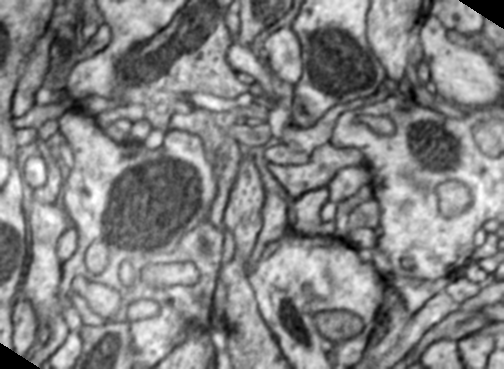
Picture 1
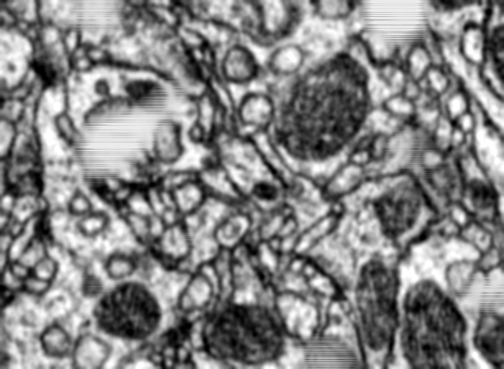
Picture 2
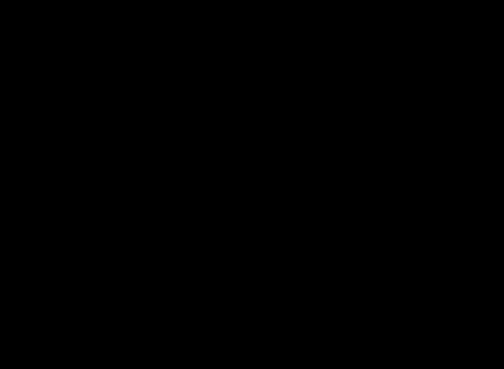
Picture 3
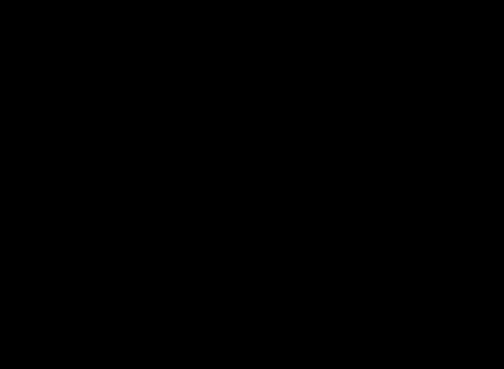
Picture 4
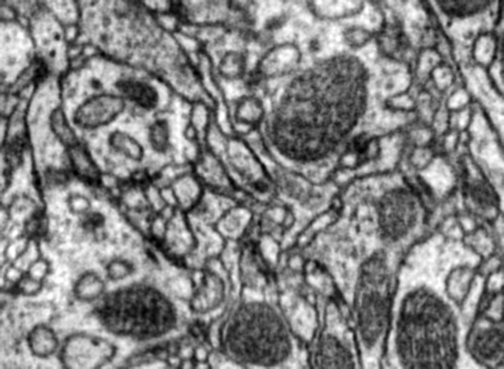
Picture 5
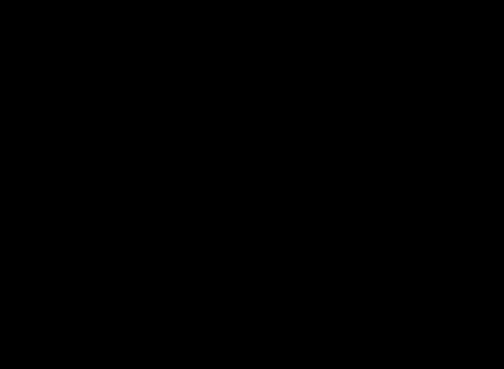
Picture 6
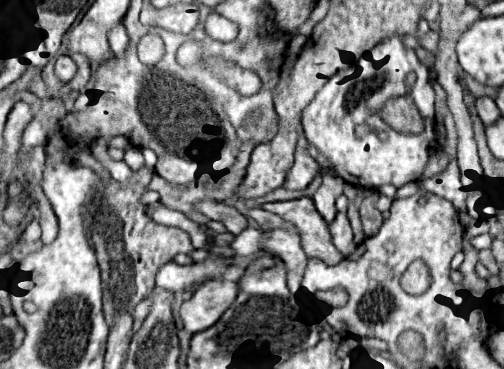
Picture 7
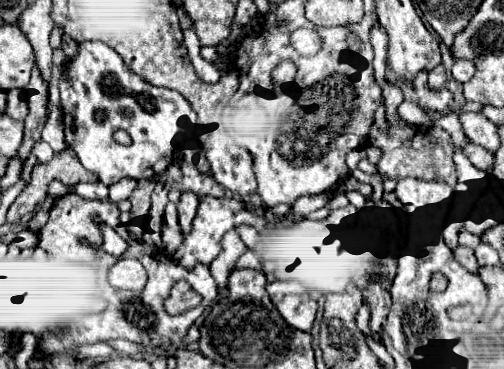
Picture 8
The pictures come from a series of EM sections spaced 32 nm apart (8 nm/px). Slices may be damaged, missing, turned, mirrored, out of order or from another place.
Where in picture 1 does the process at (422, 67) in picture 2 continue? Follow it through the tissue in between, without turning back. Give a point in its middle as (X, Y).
(50, 194)

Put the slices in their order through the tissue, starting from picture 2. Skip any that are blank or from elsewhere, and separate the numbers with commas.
2, 5, 1, 7, 8

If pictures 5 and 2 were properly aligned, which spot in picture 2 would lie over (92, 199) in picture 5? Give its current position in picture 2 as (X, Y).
(94, 201)

